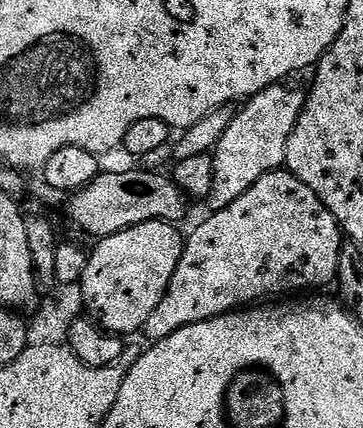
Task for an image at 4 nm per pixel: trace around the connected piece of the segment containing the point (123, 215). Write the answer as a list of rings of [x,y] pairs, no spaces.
[[[137,170],[137,172],[102,171],[86,188],[68,197],[69,216],[92,238],[119,234],[131,226],[143,222],[163,220],[181,222],[185,216],[187,197],[181,187],[161,172]]]

